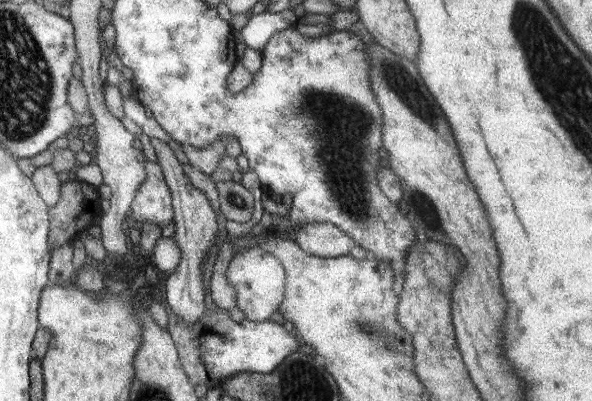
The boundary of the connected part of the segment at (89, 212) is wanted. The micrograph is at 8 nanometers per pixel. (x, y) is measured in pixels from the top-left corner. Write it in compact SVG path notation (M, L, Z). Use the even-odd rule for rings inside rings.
M68 180L60 184L60 196L57 203L48 209L48 235L47 245L50 250L59 245L72 244L72 241L88 229L102 214L100 209L100 197L96 187L77 180Z

